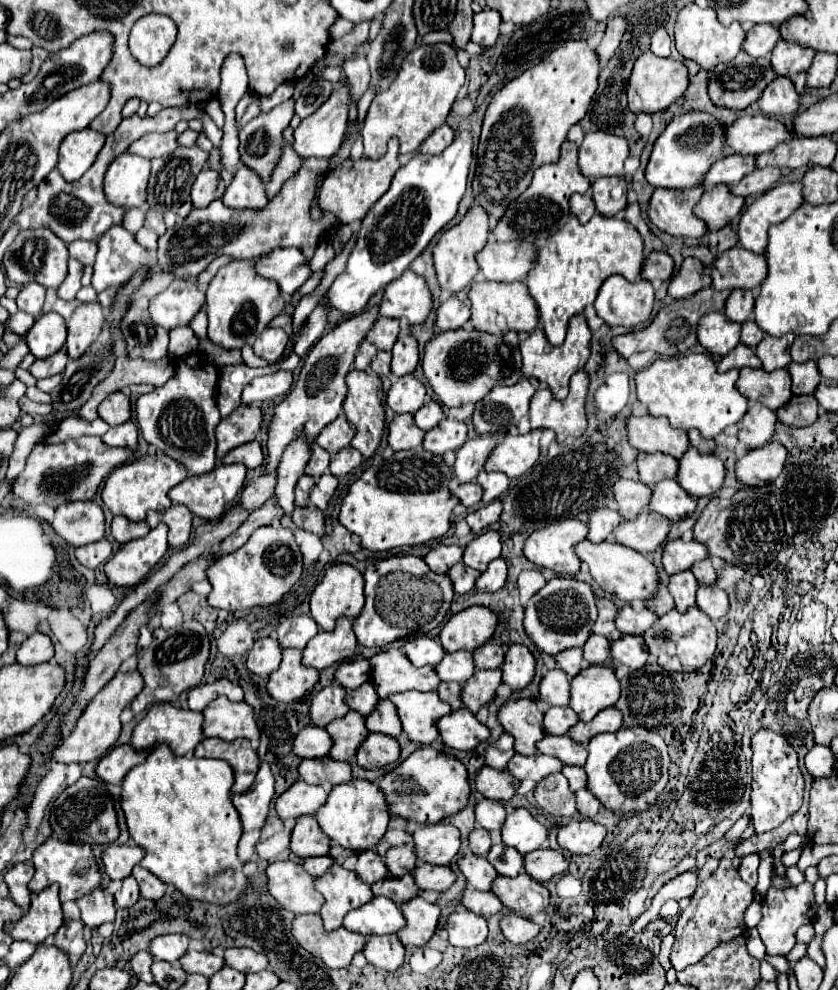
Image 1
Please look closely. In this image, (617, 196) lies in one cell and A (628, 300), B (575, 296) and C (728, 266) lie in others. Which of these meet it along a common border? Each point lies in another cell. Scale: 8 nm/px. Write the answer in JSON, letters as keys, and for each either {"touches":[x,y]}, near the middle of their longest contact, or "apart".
{"A":"apart","B":{"touches":[605,215]},"C":"apart"}

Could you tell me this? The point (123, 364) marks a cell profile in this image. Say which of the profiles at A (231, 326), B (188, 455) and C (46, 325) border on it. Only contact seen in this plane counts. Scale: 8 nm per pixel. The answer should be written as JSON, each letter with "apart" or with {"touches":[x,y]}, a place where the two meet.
{"A":"apart","B":{"touches":[169,378]},"C":"apart"}

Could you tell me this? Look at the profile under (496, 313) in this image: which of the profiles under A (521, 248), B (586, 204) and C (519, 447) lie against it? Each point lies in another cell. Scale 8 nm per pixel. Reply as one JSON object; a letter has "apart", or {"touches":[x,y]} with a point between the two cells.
{"A":{"touches":[502,281]},"B":"apart","C":"apart"}

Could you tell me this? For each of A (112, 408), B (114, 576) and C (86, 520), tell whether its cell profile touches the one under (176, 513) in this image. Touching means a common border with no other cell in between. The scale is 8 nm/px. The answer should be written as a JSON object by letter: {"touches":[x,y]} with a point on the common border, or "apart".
{"A":"apart","B":{"touches":[167,532]},"C":"apart"}

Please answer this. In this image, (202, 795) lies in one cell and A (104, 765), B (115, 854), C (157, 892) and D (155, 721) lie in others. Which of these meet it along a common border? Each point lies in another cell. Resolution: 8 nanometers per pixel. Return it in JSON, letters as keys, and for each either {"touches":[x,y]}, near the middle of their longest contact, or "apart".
{"A":{"touches":[133,767]},"B":{"touches":[141,847]},"C":{"touches":[153,874]},"D":{"touches":[170,750]}}

